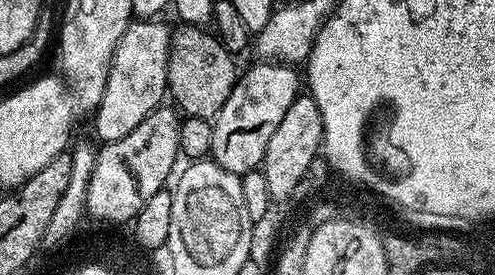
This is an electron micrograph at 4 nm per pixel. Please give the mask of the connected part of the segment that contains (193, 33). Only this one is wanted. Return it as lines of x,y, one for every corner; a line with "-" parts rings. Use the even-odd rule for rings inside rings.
180,24
171,35
167,92
175,100
180,114
211,121
225,107
225,99
233,91
237,80
235,61
231,53
206,28
-
179,104
179,105
178,105

